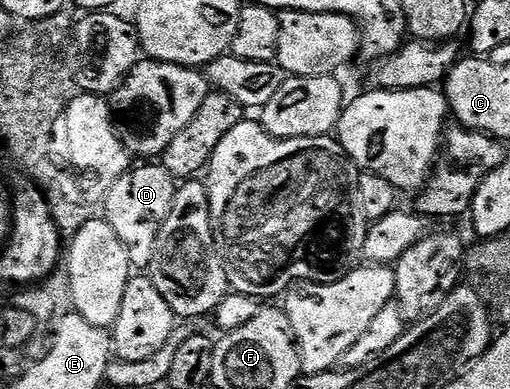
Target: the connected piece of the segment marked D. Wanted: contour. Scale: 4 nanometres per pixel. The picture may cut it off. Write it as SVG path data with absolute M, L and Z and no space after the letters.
M140 164L140 167L130 168L118 179L108 194L102 200L102 217L114 228L118 240L128 253L128 261L137 271L147 271L150 260L154 256L154 244L158 244L158 232L170 216L170 208L174 204L174 196L178 189L177 179L166 172L162 164Z

